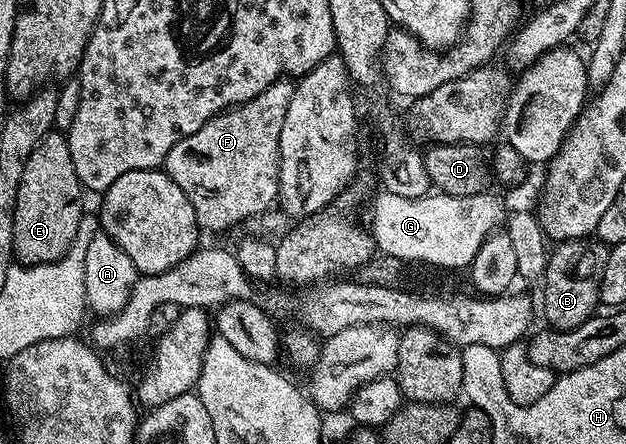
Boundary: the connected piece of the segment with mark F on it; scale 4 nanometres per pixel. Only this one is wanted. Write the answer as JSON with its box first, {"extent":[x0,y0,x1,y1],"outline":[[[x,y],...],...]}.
{"extent":[165,80,295,233],"outline":[[[290,80],[274,81],[261,95],[249,99],[244,105],[237,105],[218,113],[201,127],[201,131],[193,131],[181,143],[169,151],[165,162],[165,171],[185,191],[189,203],[193,203],[193,211],[197,215],[200,230],[211,233],[223,233],[242,221],[258,218],[266,213],[279,199],[279,144],[281,143],[281,123],[285,123],[285,111],[289,107],[289,99],[293,99],[295,85]]]}

